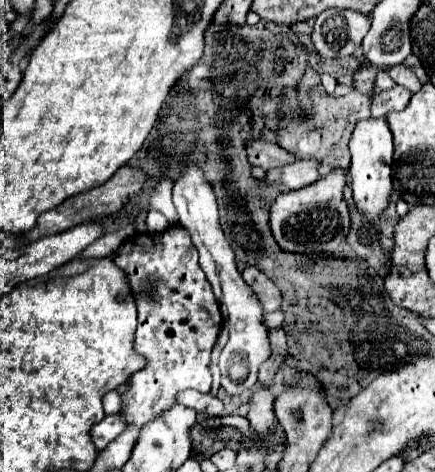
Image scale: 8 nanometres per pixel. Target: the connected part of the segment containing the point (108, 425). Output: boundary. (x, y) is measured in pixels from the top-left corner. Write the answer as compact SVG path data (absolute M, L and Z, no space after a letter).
M107 415L101 423L97 423L93 429L91 429L91 437L93 437L93 443L95 447L101 451L105 449L113 439L117 439L123 431L125 431L127 423L123 421L123 415Z

